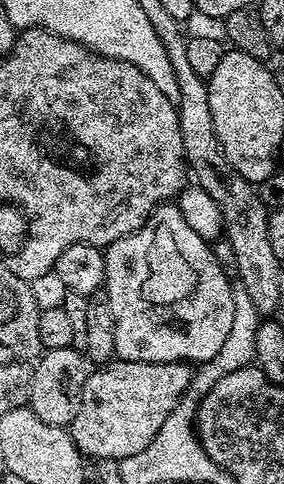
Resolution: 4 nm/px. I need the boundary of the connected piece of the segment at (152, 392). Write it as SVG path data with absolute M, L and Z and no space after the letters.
M114 358L112 361L100 364L90 370L87 381L83 385L83 397L79 401L79 413L75 413L75 421L71 424L71 434L75 445L82 455L96 461L101 458L126 459L151 445L163 429L163 421L171 417L175 405L188 391L194 368L187 363L163 361L162 363L148 363L147 361L127 361Z

